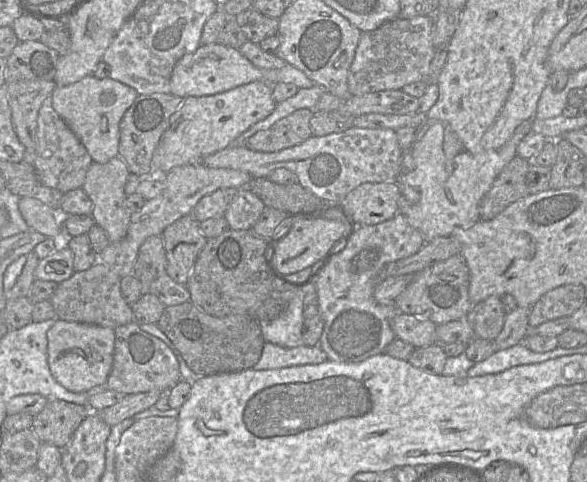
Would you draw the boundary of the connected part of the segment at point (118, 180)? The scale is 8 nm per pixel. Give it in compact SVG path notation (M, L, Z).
M116 156L104 164L92 163L82 186L82 190L93 202L91 217L97 226L106 231L110 243L122 240L128 230L130 214L124 207L127 197L124 189L129 175L130 171L125 162L119 156Z

